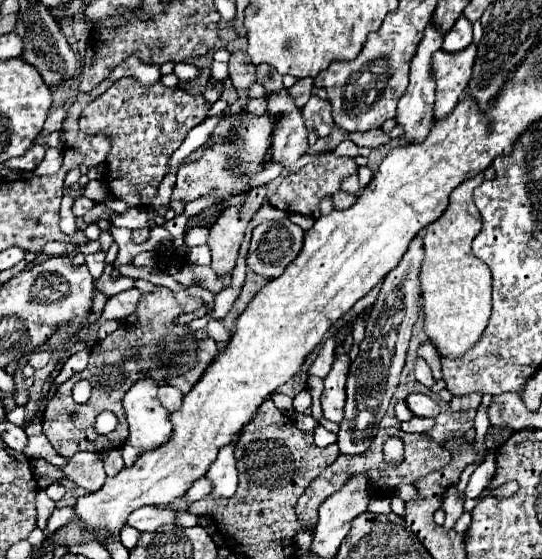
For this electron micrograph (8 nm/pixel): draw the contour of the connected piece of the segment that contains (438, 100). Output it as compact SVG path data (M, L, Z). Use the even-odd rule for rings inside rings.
M471 44L459 54L443 54L443 50L437 50L435 58L431 58L431 74L435 78L435 120L441 120L449 112L453 112L457 102L465 94L475 54L477 48L475 44Z

